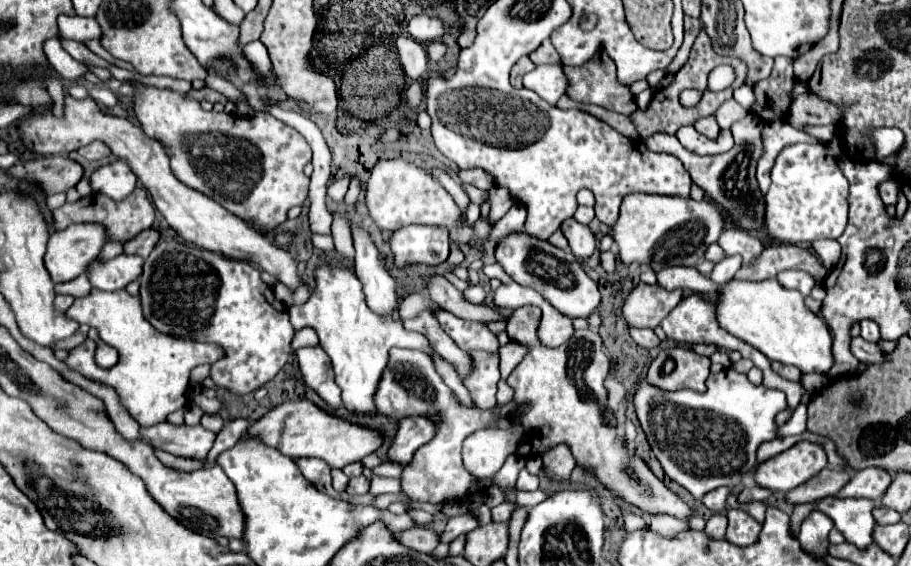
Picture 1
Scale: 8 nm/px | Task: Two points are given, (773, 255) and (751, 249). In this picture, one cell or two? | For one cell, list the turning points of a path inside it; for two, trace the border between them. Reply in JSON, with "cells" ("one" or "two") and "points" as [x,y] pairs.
{"cells":"two","points":[[741,267],[753,266],[758,261],[758,258],[762,255],[762,252],[765,250],[766,244]]}

